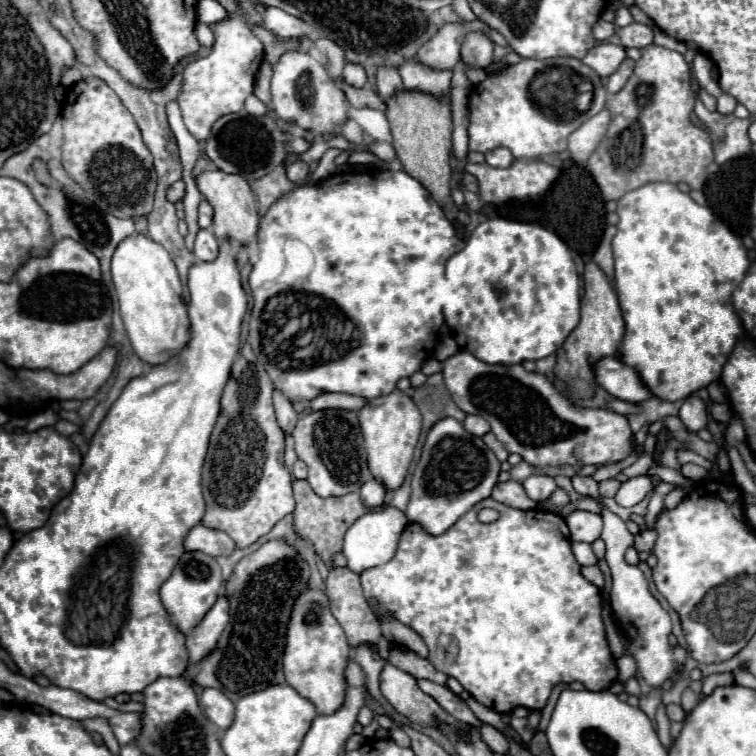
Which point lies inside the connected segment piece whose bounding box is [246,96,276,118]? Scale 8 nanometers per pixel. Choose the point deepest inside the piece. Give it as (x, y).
(253, 106)

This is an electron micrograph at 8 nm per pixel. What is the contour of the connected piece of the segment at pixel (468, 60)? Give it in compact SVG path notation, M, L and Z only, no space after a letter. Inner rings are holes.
M472 32L462 44L462 64L464 68L486 68L492 62L492 40Z

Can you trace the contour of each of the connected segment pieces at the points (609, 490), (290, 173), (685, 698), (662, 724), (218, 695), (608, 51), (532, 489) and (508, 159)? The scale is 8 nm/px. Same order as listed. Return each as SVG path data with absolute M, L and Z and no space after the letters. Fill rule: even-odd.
M604 480L598 484L598 492L600 492L600 498L614 498L616 492L618 492L620 484L616 480Z
M296 160L296 162L292 162L288 168L286 168L286 176L288 176L288 180L290 182L294 182L294 184L302 184L306 178L308 178L308 164L306 162L300 162L300 160Z
M686 688L684 694L682 694L682 704L680 704L682 710L684 710L684 712L690 712L690 710L700 702L700 698L702 698L700 694L696 694L696 692L692 692L690 688Z
M664 706L658 708L658 714L656 714L656 722L658 722L658 738L660 738L660 744L670 750L670 744L672 744L672 738L670 738L670 720L664 712Z
M206 688L202 692L200 702L204 706L204 712L206 712L208 720L214 722L220 730L226 730L232 724L232 720L234 720L234 704L220 690Z
M598 44L584 56L582 62L586 66L590 66L598 76L606 78L606 76L612 76L618 70L618 66L622 64L624 58L626 58L626 52L624 52L622 46Z
M530 476L524 480L524 490L534 502L544 502L556 490L556 482L550 476Z
M496 148L496 150L490 150L484 154L486 156L486 164L494 166L494 168L508 168L514 160L512 152L506 150L506 148Z

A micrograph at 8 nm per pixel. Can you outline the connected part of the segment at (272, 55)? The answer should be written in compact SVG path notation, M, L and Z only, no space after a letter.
M252 26L254 32L258 32L258 36L262 38L262 44L264 44L264 52L266 52L266 62L268 64L276 64L278 58L288 52L288 50L300 50L300 40L298 38L290 38L290 40L278 40L278 38L266 38L266 36L272 36L270 32L258 28L258 26Z

